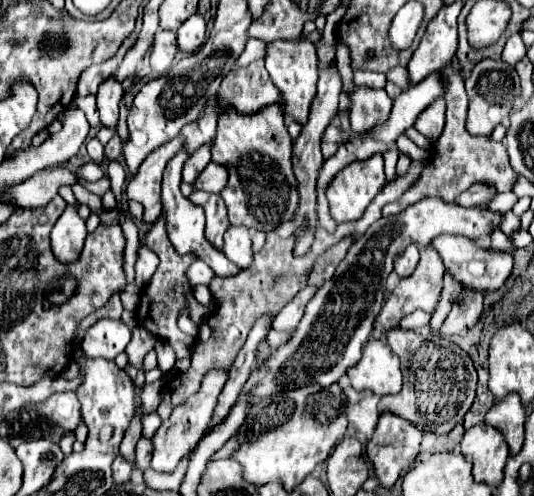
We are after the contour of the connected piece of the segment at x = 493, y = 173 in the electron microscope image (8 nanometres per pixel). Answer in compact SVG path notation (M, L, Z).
M451 66L445 70L445 76L447 76L447 94L445 94L447 124L445 124L445 130L439 136L439 140L435 142L433 156L431 156L429 164L423 168L421 176L411 184L411 188L407 188L403 192L403 196L397 202L383 206L385 216L399 214L401 210L405 210L405 206L409 206L409 204L413 204L429 194L441 194L441 198L445 198L447 202L455 202L455 198L475 182L489 182L499 192L511 192L515 182L517 182L517 174L509 166L507 150L505 150L503 142L493 142L489 136L485 136L485 138L471 136L467 132L467 128L465 128L467 94L465 94L463 78L459 76L459 72Z

